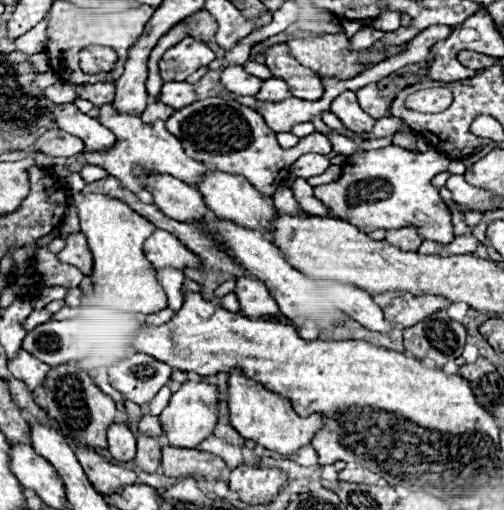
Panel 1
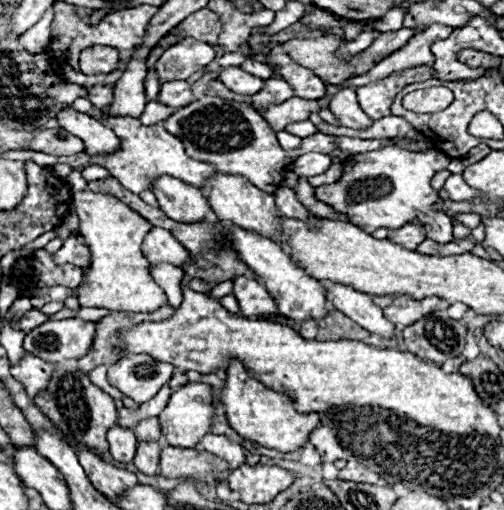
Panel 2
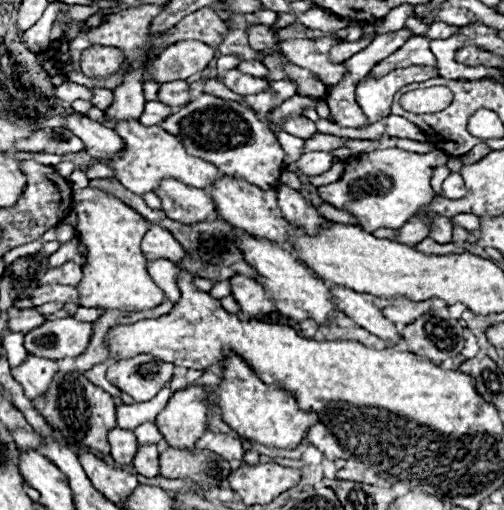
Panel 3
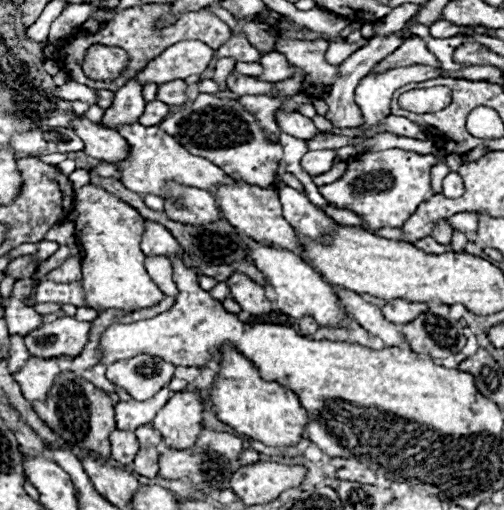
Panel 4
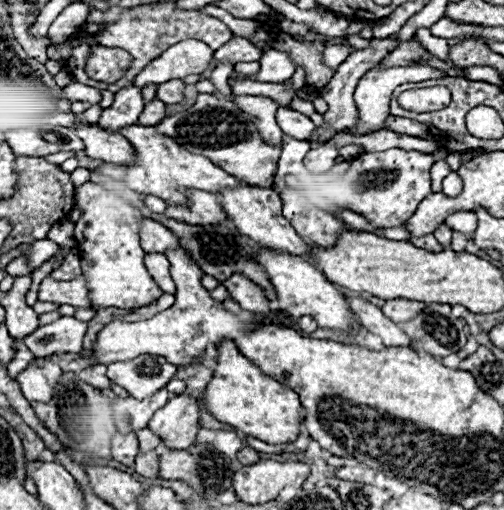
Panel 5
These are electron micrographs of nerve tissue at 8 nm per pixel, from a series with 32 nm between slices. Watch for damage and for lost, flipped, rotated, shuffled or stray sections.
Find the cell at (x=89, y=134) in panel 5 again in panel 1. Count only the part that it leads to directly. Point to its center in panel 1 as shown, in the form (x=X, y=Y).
(x=97, y=138)

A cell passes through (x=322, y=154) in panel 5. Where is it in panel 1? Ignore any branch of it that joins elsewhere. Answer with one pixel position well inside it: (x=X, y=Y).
(x=311, y=165)

